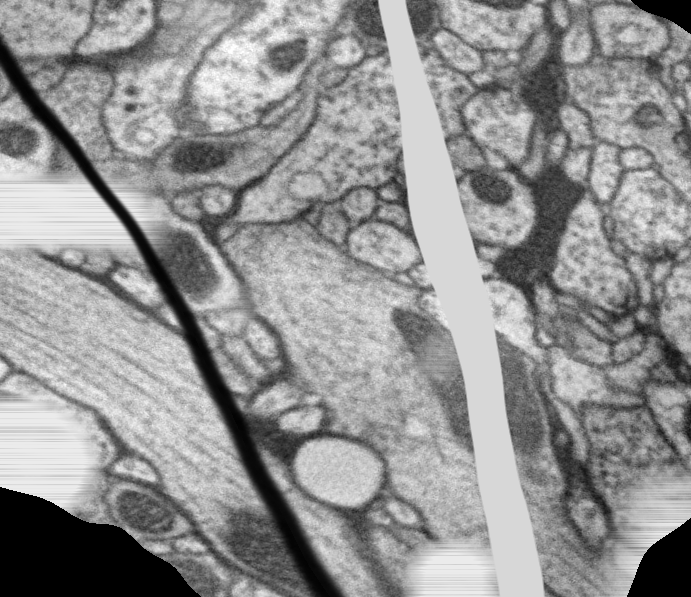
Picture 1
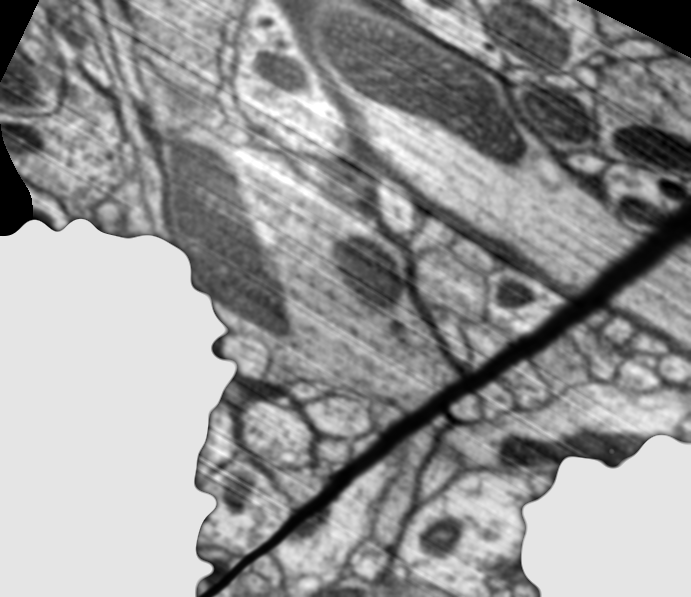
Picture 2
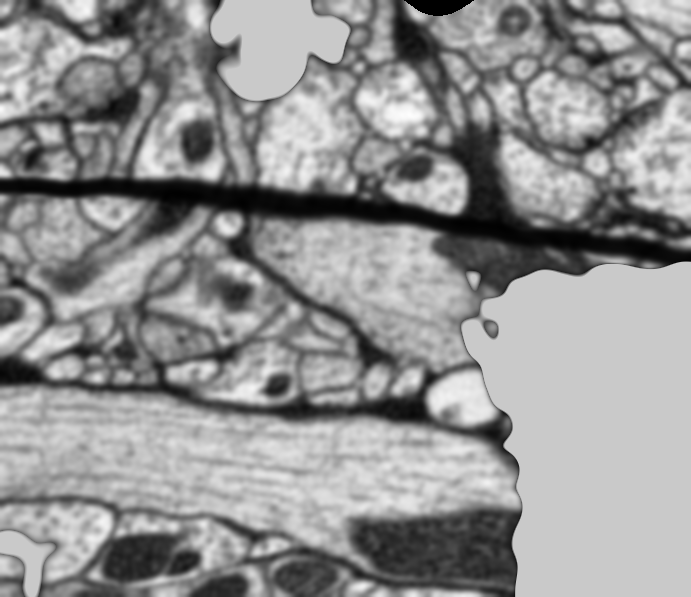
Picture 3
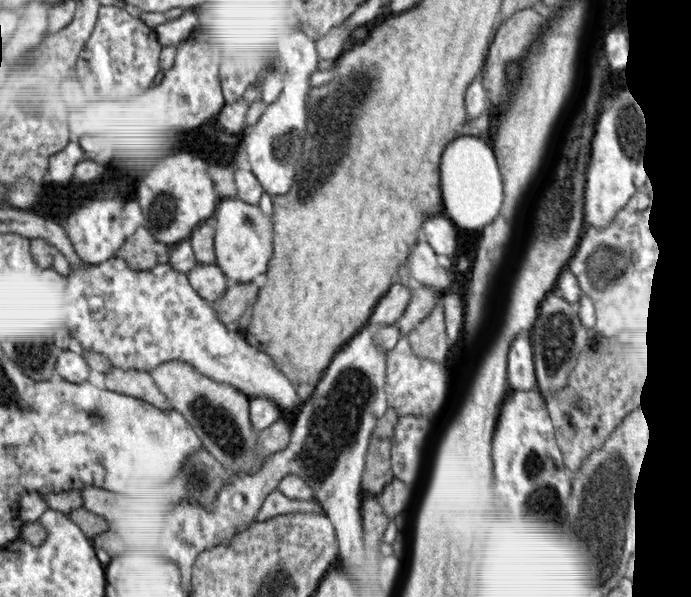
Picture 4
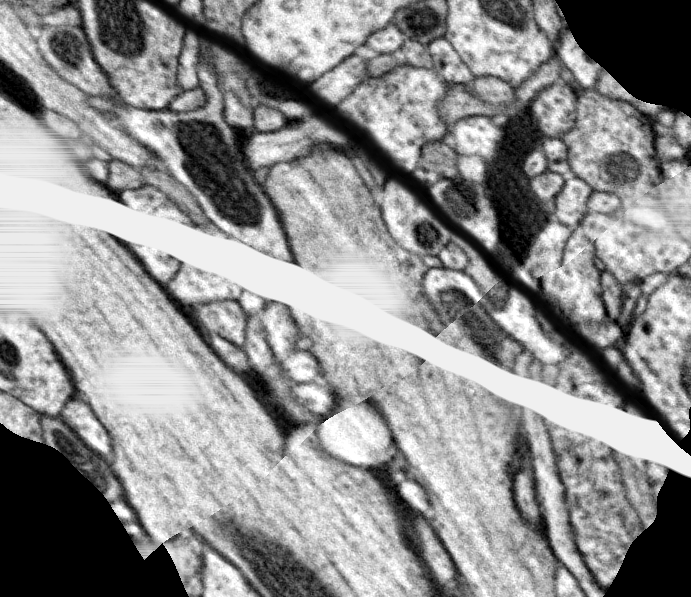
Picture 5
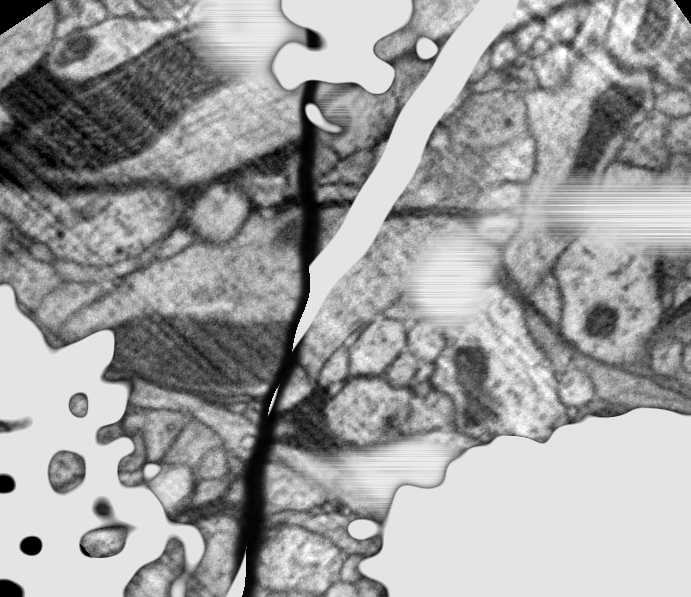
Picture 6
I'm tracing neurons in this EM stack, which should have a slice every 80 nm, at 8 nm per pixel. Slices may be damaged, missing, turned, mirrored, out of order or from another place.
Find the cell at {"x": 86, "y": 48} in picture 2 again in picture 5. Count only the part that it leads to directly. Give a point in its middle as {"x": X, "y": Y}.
{"x": 568, "y": 591}

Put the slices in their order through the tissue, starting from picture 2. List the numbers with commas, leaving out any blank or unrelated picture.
2, 6, 3, 1, 4, 5

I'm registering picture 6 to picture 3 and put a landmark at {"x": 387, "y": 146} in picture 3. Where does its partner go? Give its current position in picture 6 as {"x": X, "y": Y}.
{"x": 426, "y": 428}

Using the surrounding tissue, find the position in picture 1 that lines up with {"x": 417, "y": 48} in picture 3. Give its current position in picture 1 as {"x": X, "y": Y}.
{"x": 546, "y": 91}

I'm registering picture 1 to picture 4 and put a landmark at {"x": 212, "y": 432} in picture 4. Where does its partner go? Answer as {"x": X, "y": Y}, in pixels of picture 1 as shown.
{"x": 223, "y": 145}

